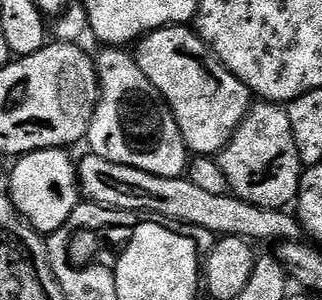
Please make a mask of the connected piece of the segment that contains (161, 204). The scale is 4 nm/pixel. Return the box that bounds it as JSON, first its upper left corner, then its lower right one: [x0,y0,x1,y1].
[77,153,303,245]

